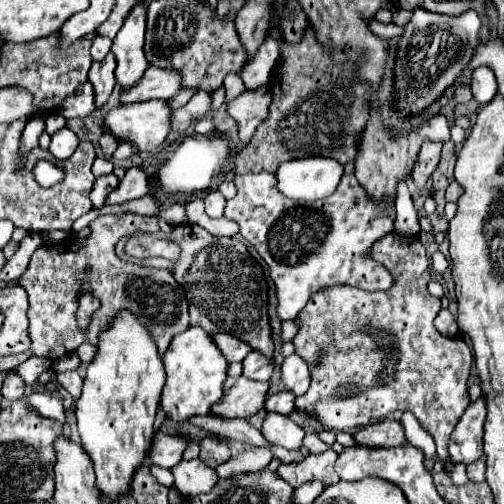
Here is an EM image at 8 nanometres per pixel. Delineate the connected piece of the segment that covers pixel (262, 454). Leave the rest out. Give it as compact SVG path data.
M251 447L247 451L243 451L239 457L233 457L231 461L219 465L219 469L215 469L219 473L219 477L223 479L231 479L235 475L243 475L243 473L257 473L263 471L269 461L271 461L271 453L267 453L265 449L259 447Z

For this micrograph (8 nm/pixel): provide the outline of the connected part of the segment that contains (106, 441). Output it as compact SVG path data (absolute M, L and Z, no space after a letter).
M121 309L113 317L109 327L99 333L97 353L87 367L87 375L83 379L83 389L75 403L75 415L77 415L81 443L87 449L87 453L95 465L99 491L111 503L121 493L127 493L127 485L129 485L135 469L145 461L145 453L151 445L151 435L155 431L153 421L155 421L155 411L157 411L163 383L165 383L165 369L163 369L163 361L157 353L157 345L155 345L151 333L139 323L135 313L131 313L129 309Z

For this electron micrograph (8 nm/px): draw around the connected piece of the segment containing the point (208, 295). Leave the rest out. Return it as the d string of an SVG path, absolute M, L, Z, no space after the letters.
M195 223L177 225L175 241L181 245L181 257L175 263L165 261L165 269L171 269L177 283L185 289L191 327L197 325L207 333L229 333L271 359L273 339L267 319L267 283L261 265L249 255L243 241L213 237Z

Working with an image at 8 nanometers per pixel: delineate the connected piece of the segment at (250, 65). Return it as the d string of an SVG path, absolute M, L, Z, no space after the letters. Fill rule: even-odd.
M265 39L265 43L255 53L255 57L247 61L247 65L239 71L247 91L253 91L269 81L269 75L277 63L277 57L279 57L279 49L275 49L275 41Z

